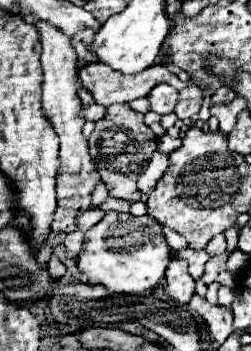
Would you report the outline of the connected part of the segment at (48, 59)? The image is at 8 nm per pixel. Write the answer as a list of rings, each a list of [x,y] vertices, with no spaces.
[[[37,21],[35,25],[41,35],[41,67],[43,67],[43,113],[53,123],[59,135],[59,171],[57,171],[57,209],[53,213],[53,231],[71,233],[77,229],[77,217],[91,209],[91,193],[101,183],[95,163],[87,151],[87,139],[83,137],[85,117],[81,115],[81,99],[77,97],[77,73],[75,63],[77,55],[71,47],[71,37],[63,35],[57,27]]]

